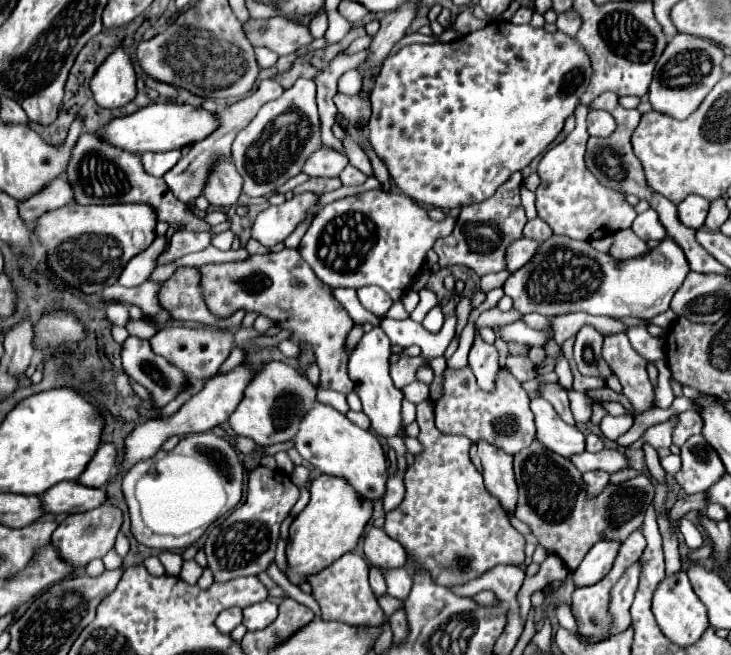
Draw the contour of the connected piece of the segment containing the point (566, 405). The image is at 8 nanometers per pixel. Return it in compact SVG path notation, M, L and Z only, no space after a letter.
M542 384L538 392L540 392L540 396L544 396L544 398L554 406L554 410L560 414L560 418L562 418L564 422L576 426L576 420L574 420L574 416L572 416L570 400L568 400L566 390L562 390L558 384Z

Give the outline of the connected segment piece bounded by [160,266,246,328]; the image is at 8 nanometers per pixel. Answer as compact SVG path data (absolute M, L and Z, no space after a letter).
M180 266L176 272L160 286L160 304L170 312L174 320L180 322L196 322L212 328L232 328L240 326L246 312L234 312L226 320L216 320L208 306L204 304L204 296L200 292L200 268Z

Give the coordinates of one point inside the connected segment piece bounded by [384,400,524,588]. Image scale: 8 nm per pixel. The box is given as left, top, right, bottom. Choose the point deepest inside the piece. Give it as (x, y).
(448, 525)

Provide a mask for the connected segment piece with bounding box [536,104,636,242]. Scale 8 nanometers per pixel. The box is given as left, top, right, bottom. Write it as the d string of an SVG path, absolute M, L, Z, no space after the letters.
M578 104L576 110L576 128L566 136L564 142L550 148L538 164L540 186L536 188L536 208L538 216L552 228L554 234L568 236L574 240L598 240L616 234L618 230L630 228L636 218L636 210L624 200L622 192L604 188L598 184L596 176L586 166L586 114L588 106Z

